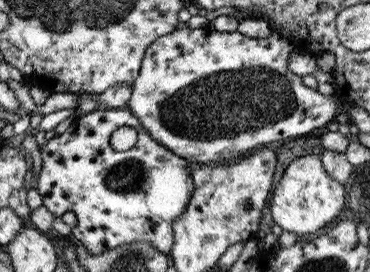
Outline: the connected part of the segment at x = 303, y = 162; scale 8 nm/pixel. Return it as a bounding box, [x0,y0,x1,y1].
[270,153,348,239]

